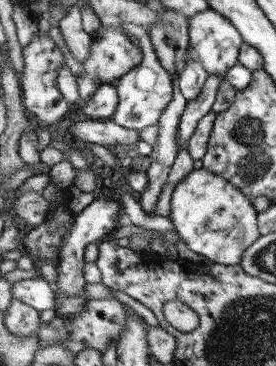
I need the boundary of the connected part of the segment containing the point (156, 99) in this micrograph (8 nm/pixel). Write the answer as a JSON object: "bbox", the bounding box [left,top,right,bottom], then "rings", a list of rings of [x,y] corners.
{"bbox":[112,21,174,130],"rings":[[[122,21],[120,26],[140,41],[142,63],[130,70],[115,83],[119,91],[120,103],[112,119],[128,129],[138,130],[150,125],[157,125],[168,104],[174,100],[174,81],[170,71],[160,63],[151,38],[145,28]]]}

